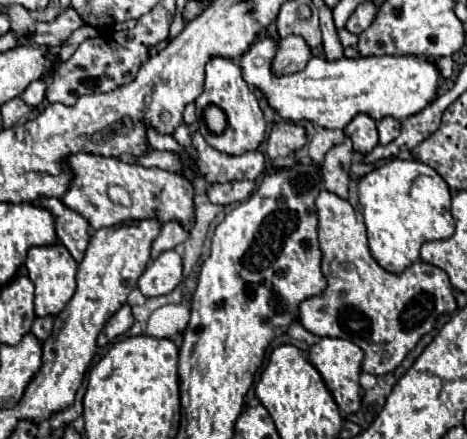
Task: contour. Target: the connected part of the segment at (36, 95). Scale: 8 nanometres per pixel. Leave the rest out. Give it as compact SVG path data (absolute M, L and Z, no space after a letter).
M40 80L40 82L32 82L32 86L28 86L28 90L24 90L24 94L20 98L30 108L34 108L44 100L44 92L46 92L46 80Z

